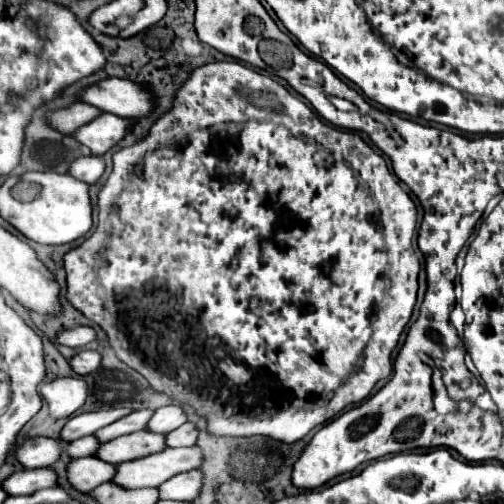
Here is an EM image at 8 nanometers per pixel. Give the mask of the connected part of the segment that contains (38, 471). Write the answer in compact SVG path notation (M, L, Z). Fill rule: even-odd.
M35 468L35 470L21 470L11 474L7 480L1 482L1 488L9 496L19 496L19 494L33 494L35 490L55 486L55 474L49 468Z

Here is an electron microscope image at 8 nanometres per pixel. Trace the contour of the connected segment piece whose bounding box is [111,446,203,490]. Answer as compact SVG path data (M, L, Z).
M197 446L165 448L159 454L149 454L147 458L121 462L115 466L115 478L111 482L127 490L159 486L175 474L197 468L201 464L201 458L203 456Z

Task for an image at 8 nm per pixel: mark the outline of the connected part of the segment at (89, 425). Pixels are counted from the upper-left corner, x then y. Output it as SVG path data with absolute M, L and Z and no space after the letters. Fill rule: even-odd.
M105 408L105 410L97 410L97 412L83 412L83 414L67 420L59 438L63 438L65 442L73 442L77 438L95 434L99 428L123 418L129 412L131 410L127 410L127 408Z

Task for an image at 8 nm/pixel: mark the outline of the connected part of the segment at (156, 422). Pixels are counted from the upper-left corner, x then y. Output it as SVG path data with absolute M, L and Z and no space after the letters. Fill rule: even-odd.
M169 404L169 406L155 410L155 414L151 416L151 420L147 424L147 430L155 432L155 434L169 434L175 428L179 428L181 424L185 424L185 420L187 420L187 416L181 410L181 406Z

